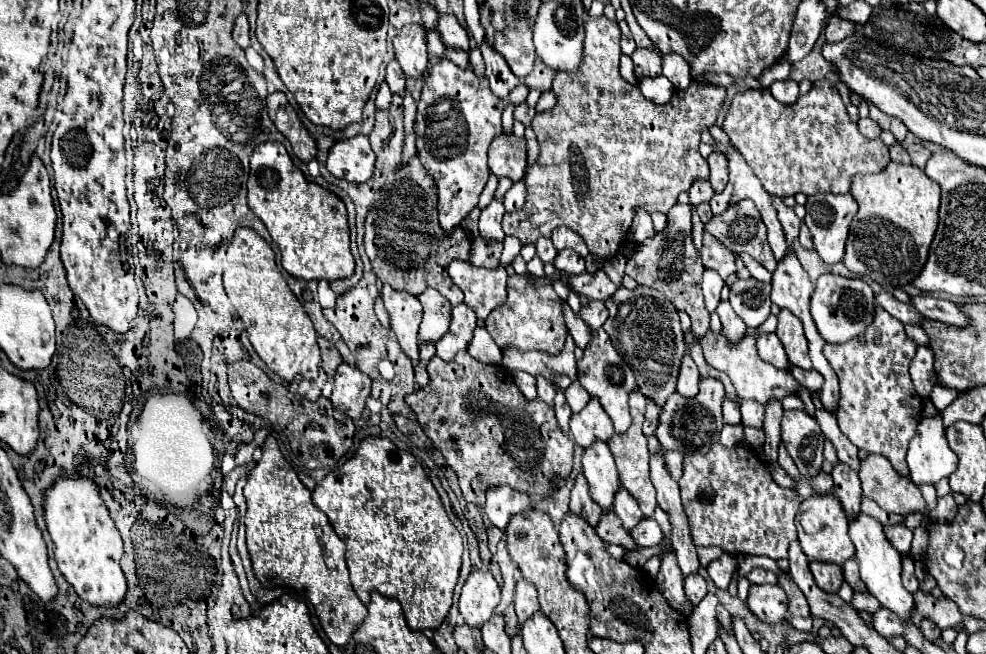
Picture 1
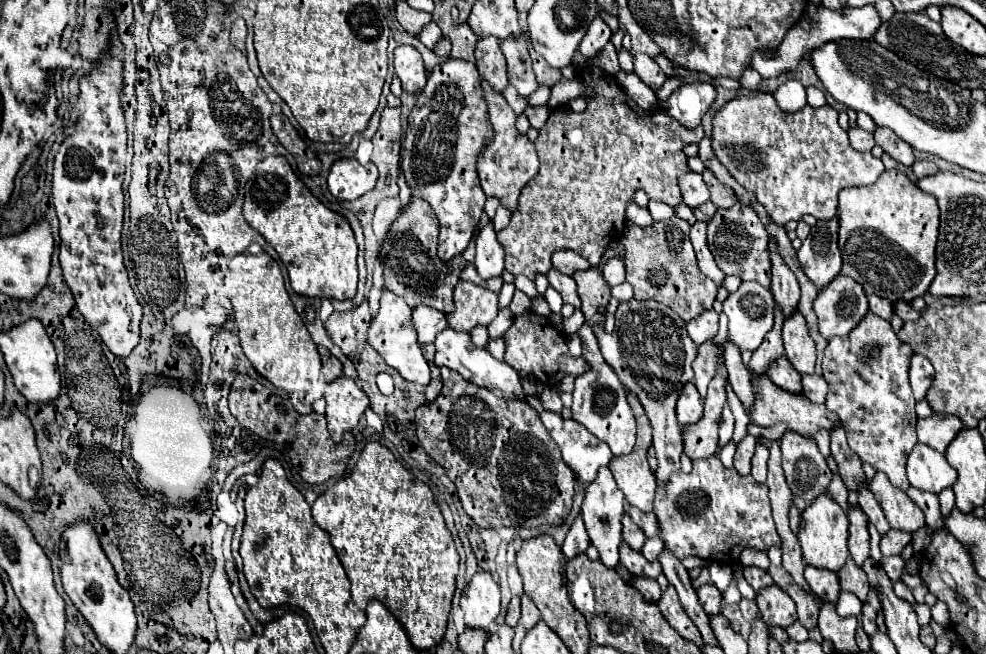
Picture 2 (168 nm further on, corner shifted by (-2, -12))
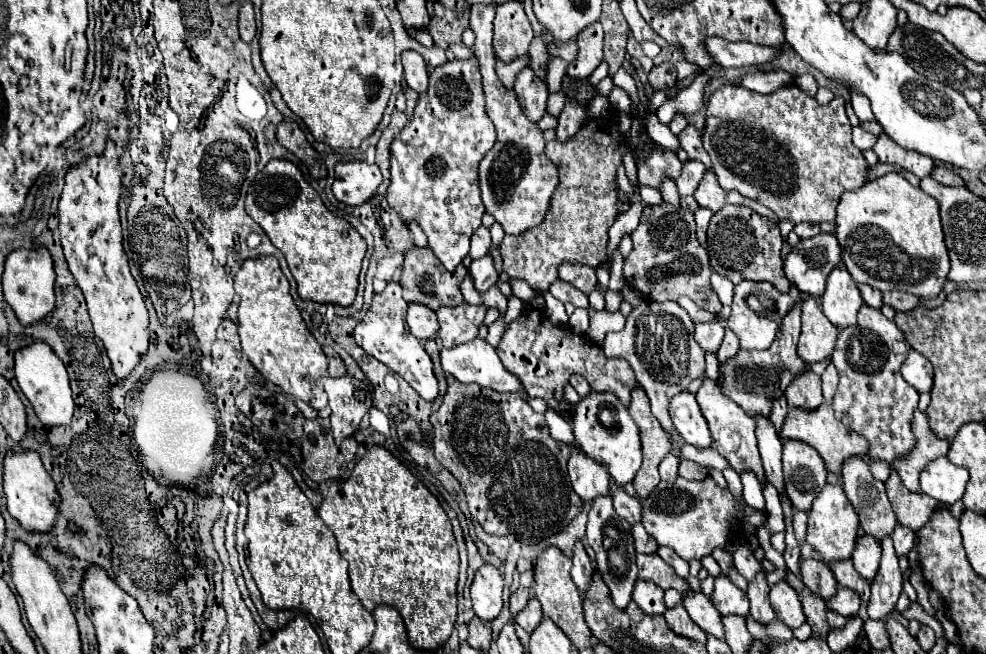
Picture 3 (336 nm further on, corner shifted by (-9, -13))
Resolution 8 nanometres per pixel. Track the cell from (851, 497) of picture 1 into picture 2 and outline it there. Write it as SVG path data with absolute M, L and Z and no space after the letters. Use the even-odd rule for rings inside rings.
M851 506L849 512L849 556L861 568L863 562L869 558L869 530L865 514Z

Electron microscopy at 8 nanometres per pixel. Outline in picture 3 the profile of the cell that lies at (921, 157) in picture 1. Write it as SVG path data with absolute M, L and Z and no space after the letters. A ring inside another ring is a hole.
M936 165L932 169L930 177L936 179L936 181L940 181L940 183L944 183L944 185L964 185L964 181L956 173L952 173L952 169L948 169L944 165Z

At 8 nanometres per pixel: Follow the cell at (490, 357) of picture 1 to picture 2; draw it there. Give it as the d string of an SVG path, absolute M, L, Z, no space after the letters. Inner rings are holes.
M509 307L500 311L493 322L487 326L487 328L489 328L489 336L491 336L491 338L499 338L499 336L503 336L503 334L507 332L507 328L511 326L511 322L513 322L511 317L513 317L513 313L510 311Z

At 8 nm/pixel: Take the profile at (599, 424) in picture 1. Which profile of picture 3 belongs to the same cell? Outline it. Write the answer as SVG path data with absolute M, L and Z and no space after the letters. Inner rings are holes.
M580 445L570 447L572 455L568 461L568 473L574 485L574 491L582 497L582 501L592 501L600 495L608 493L610 475L604 463L596 463L590 455L584 455Z

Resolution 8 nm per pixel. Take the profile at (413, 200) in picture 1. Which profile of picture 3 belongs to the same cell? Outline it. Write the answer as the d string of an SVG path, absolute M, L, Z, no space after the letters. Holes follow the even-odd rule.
M412 245L406 253L404 253L404 265L402 265L402 277L400 277L400 287L404 291L404 299L408 303L420 303L426 305L434 311L438 311L440 307L448 305L448 307L456 307L464 301L462 293L460 293L460 283L466 277L468 269L464 265L456 267L454 273L444 271L442 263L436 259L436 255L432 255L430 247L418 247Z

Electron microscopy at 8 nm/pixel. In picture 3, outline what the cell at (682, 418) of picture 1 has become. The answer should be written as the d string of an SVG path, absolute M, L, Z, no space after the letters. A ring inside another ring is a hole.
M726 329L724 341L722 341L720 349L716 351L718 361L720 361L720 363L726 363L728 359L734 359L734 355L738 353L738 349L740 349L740 345L738 345L738 337L736 337L736 335L732 335L732 331L730 331L730 329Z

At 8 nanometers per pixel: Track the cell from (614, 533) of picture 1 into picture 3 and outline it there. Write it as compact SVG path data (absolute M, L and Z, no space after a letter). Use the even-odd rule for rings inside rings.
M656 553L652 555L636 555L636 565L638 565L638 577L646 579L646 581L654 581L656 585L660 585L662 589L678 589L678 591L686 591L688 583L684 579L680 579L676 575L676 571L672 571L672 567L668 563L664 563Z

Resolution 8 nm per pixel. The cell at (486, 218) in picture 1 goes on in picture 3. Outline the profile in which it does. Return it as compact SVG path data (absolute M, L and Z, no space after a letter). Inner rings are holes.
M486 253L484 257L472 261L470 273L472 273L472 279L474 279L474 287L480 293L490 289L498 281L498 271L494 267L494 257L490 253Z

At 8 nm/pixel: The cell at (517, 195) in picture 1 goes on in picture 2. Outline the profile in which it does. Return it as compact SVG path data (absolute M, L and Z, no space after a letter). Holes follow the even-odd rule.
M499 206L499 208L497 208L497 214L495 214L495 218L493 218L493 226L495 226L495 232L503 230L503 228L509 224L509 218L511 218L511 212L509 212L507 208Z

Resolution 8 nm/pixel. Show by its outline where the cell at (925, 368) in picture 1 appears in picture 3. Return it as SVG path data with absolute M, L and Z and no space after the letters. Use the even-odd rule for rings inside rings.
M910 349L908 359L902 365L902 377L918 393L928 393L932 389L932 363L928 363L928 359L924 359L918 351Z

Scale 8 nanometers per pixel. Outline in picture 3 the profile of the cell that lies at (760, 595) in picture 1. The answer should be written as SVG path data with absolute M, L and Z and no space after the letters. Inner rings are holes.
M780 581L770 589L770 603L772 603L774 613L778 615L778 621L788 625L790 629L800 627L806 621L802 603L796 591L786 581Z

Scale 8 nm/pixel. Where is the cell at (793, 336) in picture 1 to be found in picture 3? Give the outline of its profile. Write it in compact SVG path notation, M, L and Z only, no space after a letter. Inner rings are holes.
M808 297L802 305L802 333L798 341L798 355L810 367L816 361L824 361L832 355L838 329L826 319L814 297Z

